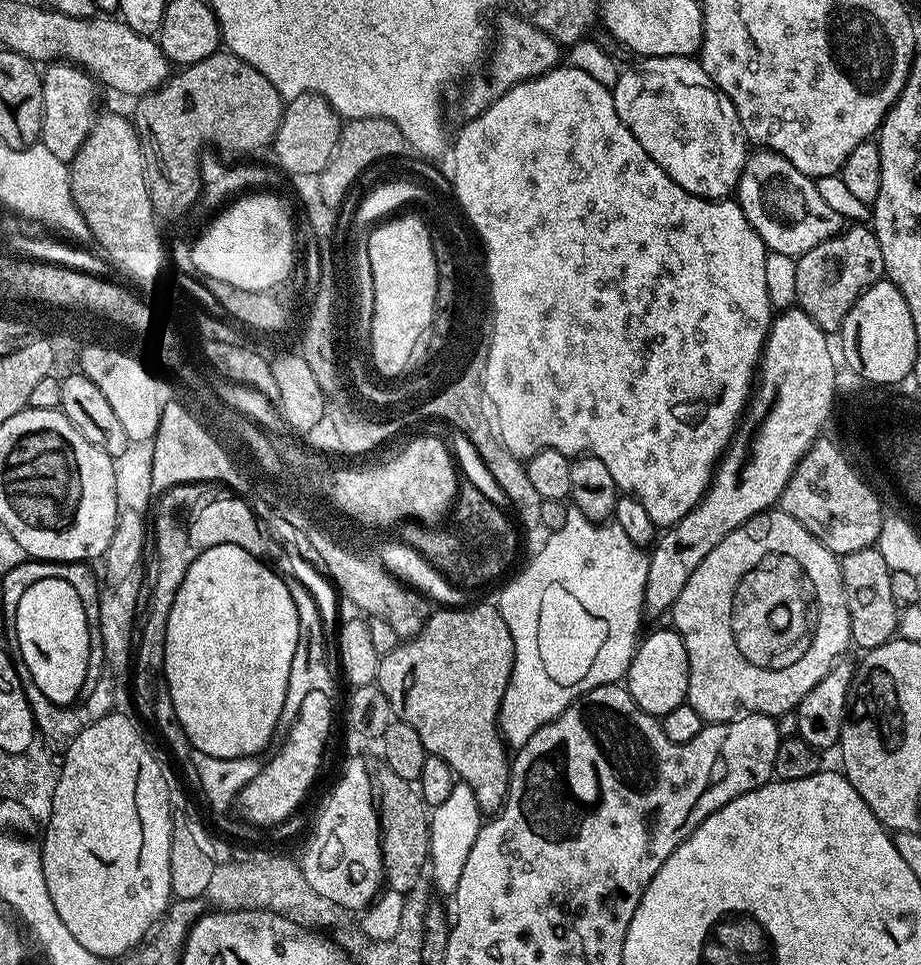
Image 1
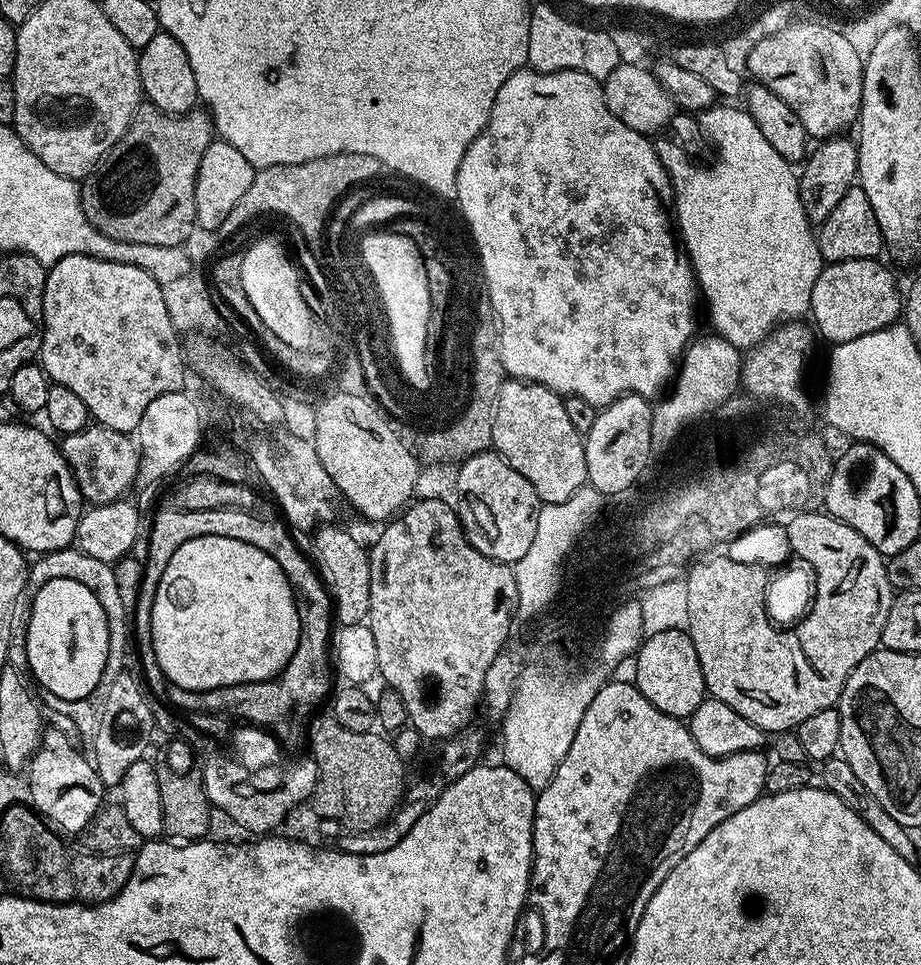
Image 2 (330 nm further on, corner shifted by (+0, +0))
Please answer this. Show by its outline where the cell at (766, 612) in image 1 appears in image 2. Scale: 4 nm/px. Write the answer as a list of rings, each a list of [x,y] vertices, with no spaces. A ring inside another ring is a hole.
[[[820,510],[805,511],[793,515],[791,518],[793,520],[787,522],[786,529],[792,551],[802,554],[803,557],[808,556],[808,560],[812,560],[812,564],[816,564],[816,572],[820,572],[820,600],[816,600],[816,612],[812,612],[812,616],[808,616],[808,620],[804,620],[804,624],[800,624],[800,628],[796,628],[796,632],[784,632],[784,636],[776,636],[776,632],[772,632],[772,628],[768,628],[768,624],[764,624],[764,612],[760,612],[760,580],[752,580],[752,576],[760,576],[760,572],[744,572],[744,568],[736,568],[736,558],[729,558],[725,555],[726,557],[716,556],[713,560],[701,559],[687,569],[684,580],[689,611],[686,631],[694,642],[694,650],[698,654],[698,666],[702,666],[702,678],[707,695],[713,700],[726,702],[726,706],[730,706],[730,710],[738,710],[738,714],[742,714],[742,718],[750,718],[750,722],[754,722],[754,726],[758,726],[765,734],[788,731],[791,733],[799,728],[802,722],[806,722],[806,718],[810,718],[810,714],[818,714],[818,710],[835,708],[839,705],[842,690],[846,686],[850,674],[858,666],[858,662],[862,662],[868,655],[881,647],[880,639],[882,630],[886,626],[886,614],[890,614],[890,606],[894,599],[894,589],[888,577],[885,557],[881,556],[874,546],[870,546],[870,542],[866,542],[866,538],[862,538],[862,534],[858,534],[858,530],[846,526],[841,520],[836,520]]]

